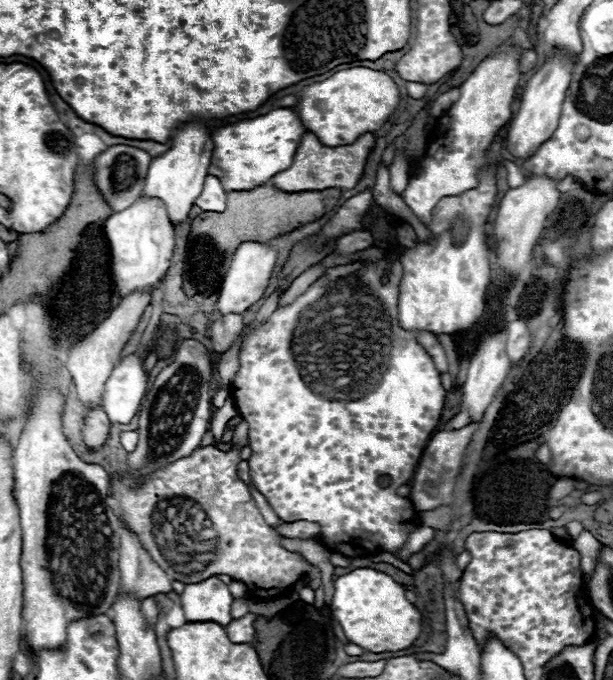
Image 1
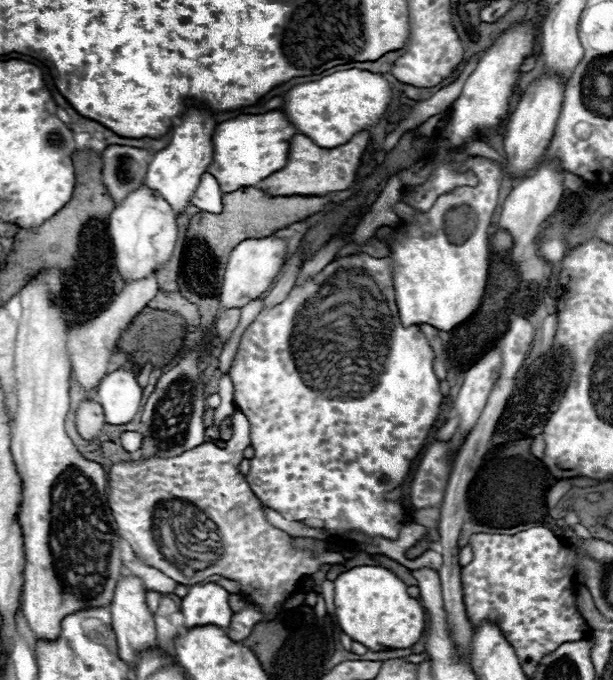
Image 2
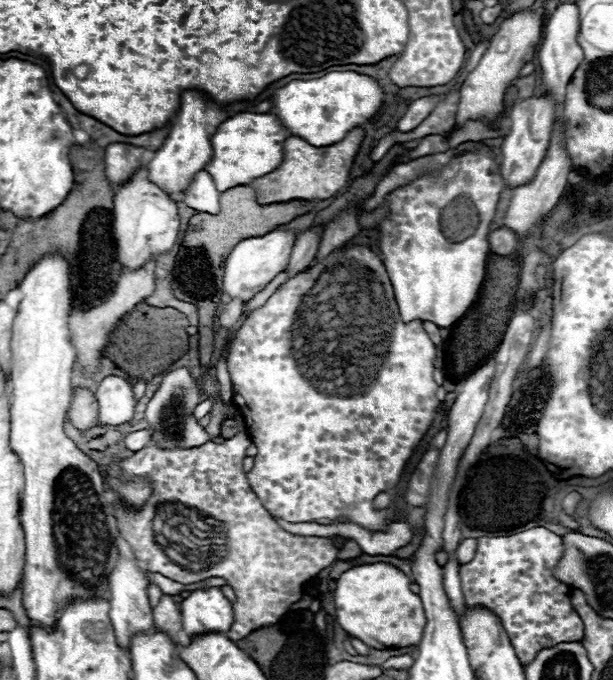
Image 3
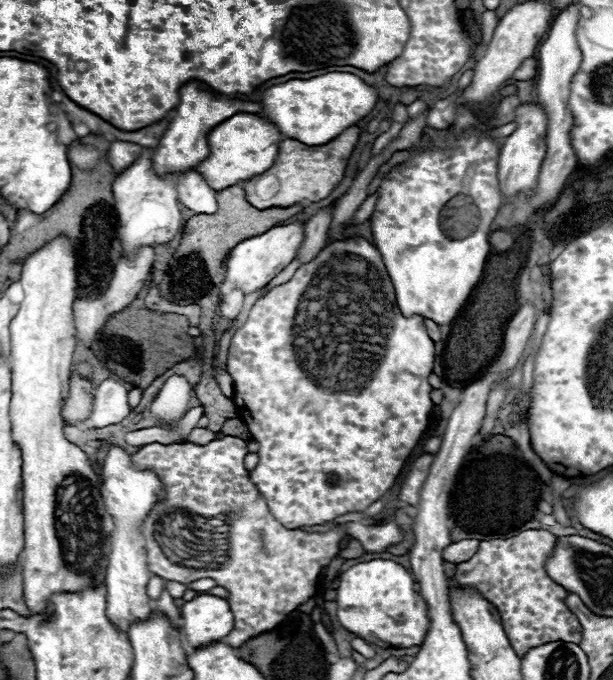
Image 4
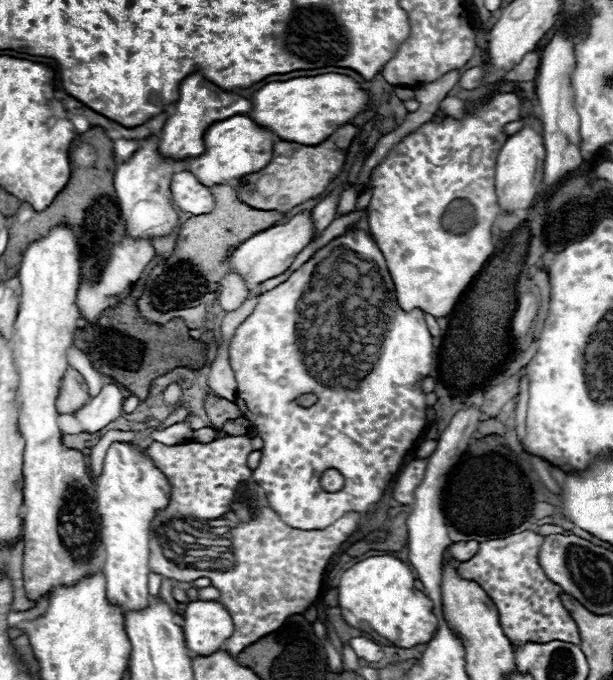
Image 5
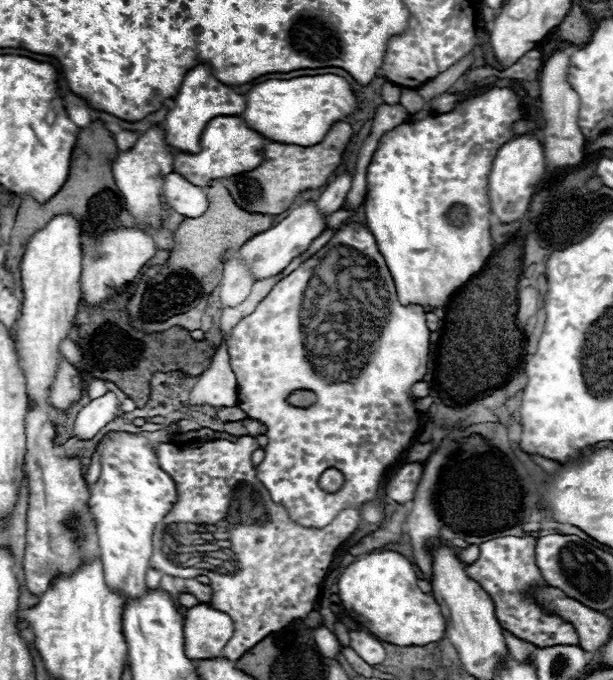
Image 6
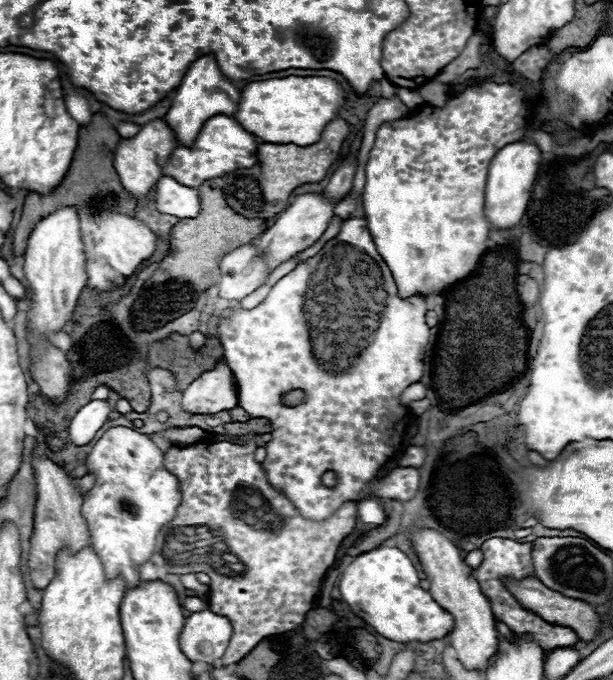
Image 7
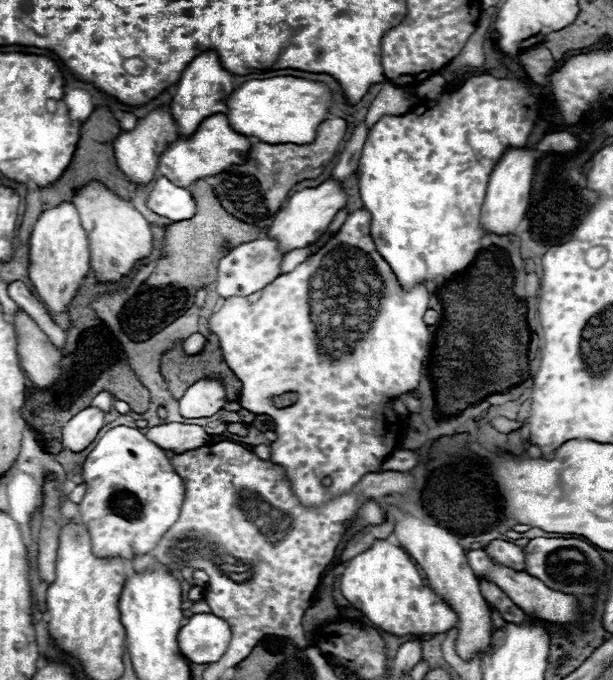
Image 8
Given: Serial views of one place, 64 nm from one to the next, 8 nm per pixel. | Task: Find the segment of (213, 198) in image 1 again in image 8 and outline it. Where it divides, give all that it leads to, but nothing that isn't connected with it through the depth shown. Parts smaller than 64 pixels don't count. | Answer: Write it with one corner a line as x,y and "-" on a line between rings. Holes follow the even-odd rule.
164,176
154,180
152,190
148,194
148,200
146,200
146,206
154,214
158,214
162,218
168,218
172,222
188,220
196,212
196,204
194,204
192,194
186,188
180,188
180,186
172,184

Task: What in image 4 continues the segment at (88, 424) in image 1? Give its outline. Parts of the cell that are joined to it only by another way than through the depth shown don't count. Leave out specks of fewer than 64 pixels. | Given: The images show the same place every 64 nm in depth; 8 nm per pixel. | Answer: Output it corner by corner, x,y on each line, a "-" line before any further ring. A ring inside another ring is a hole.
72,374
68,398
62,406
62,416
66,420
84,422
84,418
88,418
88,410
92,410
92,398
94,398
92,384
86,382
82,376

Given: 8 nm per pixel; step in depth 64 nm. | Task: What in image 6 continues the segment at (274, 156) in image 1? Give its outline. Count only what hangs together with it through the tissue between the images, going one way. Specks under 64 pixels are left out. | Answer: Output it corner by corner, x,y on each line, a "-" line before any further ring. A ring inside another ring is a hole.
218,116
212,118
200,136
200,152
176,152
172,172
184,176
194,186
206,186
210,180
228,178
228,174
240,174
240,170
254,170
264,160
262,146
266,138
250,130
238,116

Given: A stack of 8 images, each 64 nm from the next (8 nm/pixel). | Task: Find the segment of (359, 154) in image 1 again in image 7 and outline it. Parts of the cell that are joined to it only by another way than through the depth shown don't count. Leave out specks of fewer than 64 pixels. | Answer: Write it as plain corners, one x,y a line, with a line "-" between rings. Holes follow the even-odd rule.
332,120
322,130
322,136
316,144
310,146
296,146
296,144
258,144
256,158
258,162
250,168
242,168
230,174
224,174
222,178
212,178
216,186
222,188
228,206
254,220
268,220
274,218
278,212
282,212
288,206
290,192
306,182
320,182
328,168
334,164
342,142
348,136
348,122
346,120

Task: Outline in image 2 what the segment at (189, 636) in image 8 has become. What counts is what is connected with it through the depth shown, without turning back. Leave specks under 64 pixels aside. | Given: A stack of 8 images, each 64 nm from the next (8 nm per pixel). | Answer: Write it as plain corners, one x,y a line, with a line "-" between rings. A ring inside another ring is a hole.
212,582
202,586
192,586
190,592
182,598
180,610
184,614
184,626
188,630
208,624
214,624
218,628
228,628
232,620
228,592

